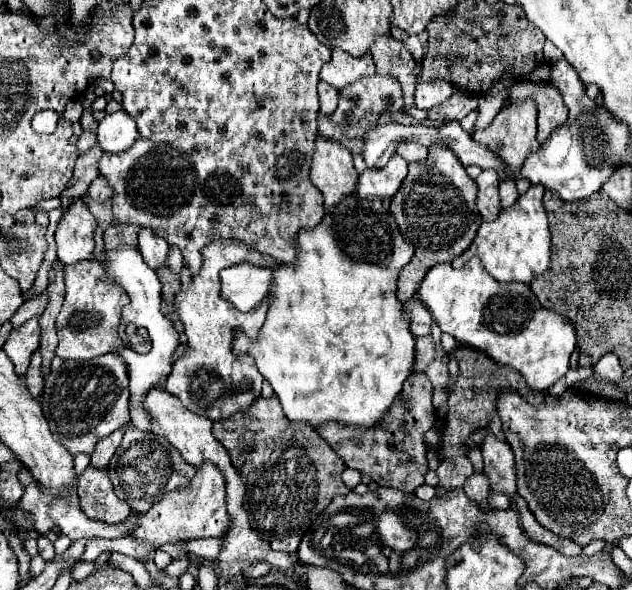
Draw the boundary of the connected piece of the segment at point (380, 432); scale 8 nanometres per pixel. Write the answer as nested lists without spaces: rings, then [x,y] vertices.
[[[413,373],[405,385],[401,395],[395,399],[389,413],[385,413],[381,425],[377,429],[367,429],[367,435],[359,427],[349,427],[343,423],[327,423],[317,431],[321,437],[337,451],[337,455],[347,463],[347,467],[357,469],[369,475],[381,487],[395,487],[411,495],[415,487],[423,485],[423,477],[427,473],[427,445],[425,433],[435,423],[435,409],[431,403],[433,385],[425,373]]]

